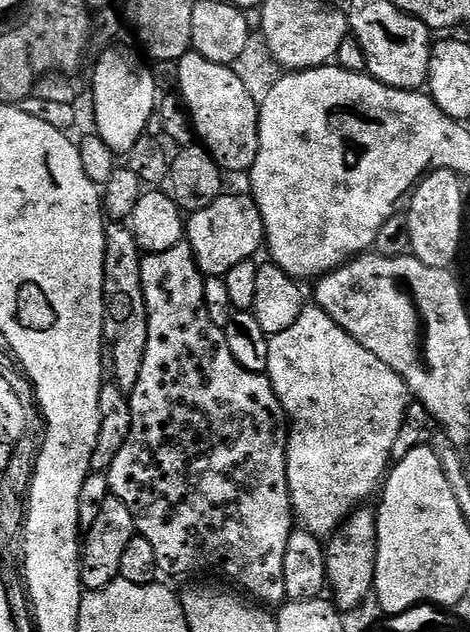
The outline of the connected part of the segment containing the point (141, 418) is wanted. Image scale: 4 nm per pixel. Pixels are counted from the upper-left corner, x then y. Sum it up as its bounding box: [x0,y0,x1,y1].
[107,241,293,608]

